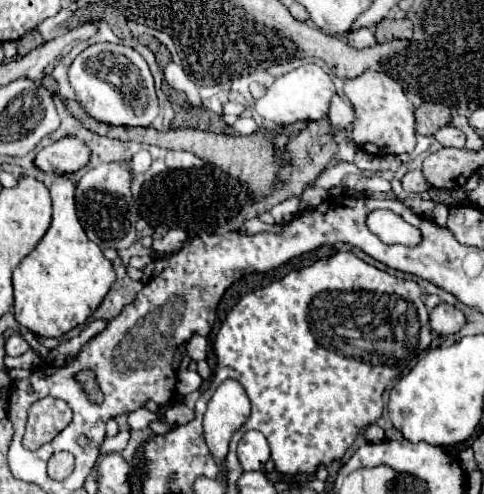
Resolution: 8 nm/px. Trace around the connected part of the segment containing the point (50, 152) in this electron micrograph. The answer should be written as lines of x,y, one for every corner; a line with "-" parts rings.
65,135
53,145
39,151
35,165
47,173
75,173
91,159
89,147
77,135

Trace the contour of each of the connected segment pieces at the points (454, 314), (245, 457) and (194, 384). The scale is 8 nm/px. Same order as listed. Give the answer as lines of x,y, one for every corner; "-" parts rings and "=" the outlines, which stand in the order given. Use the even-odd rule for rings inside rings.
441,303
429,313
429,325
439,335
453,335
465,323
467,323
467,317
463,315
463,311
449,303
=
255,429
247,431
239,441
237,457
239,457
245,471
263,471
265,461
271,457
269,443
267,443
265,435
=
183,371
177,377
177,391
181,395
187,395
191,391
197,391
201,387
201,383
203,383
203,379
197,371

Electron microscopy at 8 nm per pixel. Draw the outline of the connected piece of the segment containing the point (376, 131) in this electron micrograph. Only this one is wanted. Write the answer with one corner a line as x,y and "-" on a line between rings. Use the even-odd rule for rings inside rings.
365,71
355,79
345,81
345,95
355,107
357,121
353,139
361,149
373,155
401,155
411,153
415,147
415,117
413,103
407,99
399,83
389,75
377,71

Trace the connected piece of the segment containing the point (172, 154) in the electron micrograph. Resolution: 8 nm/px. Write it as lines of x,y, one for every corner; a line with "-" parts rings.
167,151
165,163
169,169
191,169
199,165
199,157
187,151

